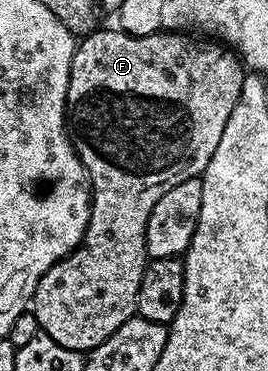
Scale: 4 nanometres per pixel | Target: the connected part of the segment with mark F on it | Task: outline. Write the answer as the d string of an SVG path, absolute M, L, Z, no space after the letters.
M119 27L113 29L97 28L96 32L89 33L76 46L76 54L70 67L70 83L68 84L68 108L66 110L66 125L70 130L72 146L88 172L88 183L92 186L92 210L84 237L80 246L70 255L66 255L38 283L30 302L30 313L36 316L39 332L45 333L54 343L79 353L98 347L122 323L126 323L136 313L138 287L142 283L144 268L150 260L146 247L146 223L150 219L150 211L154 211L154 203L170 191L170 187L178 187L178 183L186 183L186 179L194 179L203 174L206 163L210 163L210 155L214 155L214 147L218 147L218 139L222 139L222 131L226 131L226 119L230 119L230 111L234 111L234 103L238 103L238 95L242 91L242 83L246 76L245 66L239 56L229 46L215 39L201 39L196 35L189 35L183 31L161 31L151 33L145 37L135 37L124 32Z

